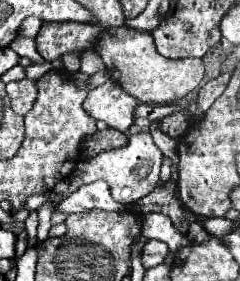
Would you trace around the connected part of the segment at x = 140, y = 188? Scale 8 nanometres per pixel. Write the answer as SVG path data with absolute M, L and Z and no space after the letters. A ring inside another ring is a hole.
M137 132L129 136L125 148L103 152L87 162L79 160L75 166L75 180L77 184L91 184L95 180L105 180L111 188L111 194L121 204L133 204L139 198L147 196L159 184L159 170L163 164L163 152L157 148L149 132Z

